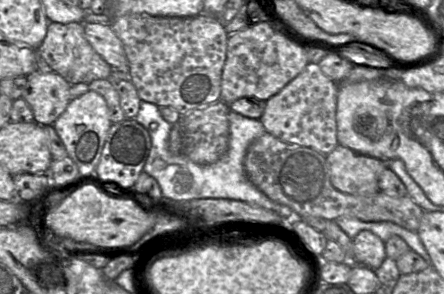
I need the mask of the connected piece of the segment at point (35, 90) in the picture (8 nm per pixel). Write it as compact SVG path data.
M38 70L27 76L22 99L30 106L34 122L53 126L71 102L70 84L51 70Z

